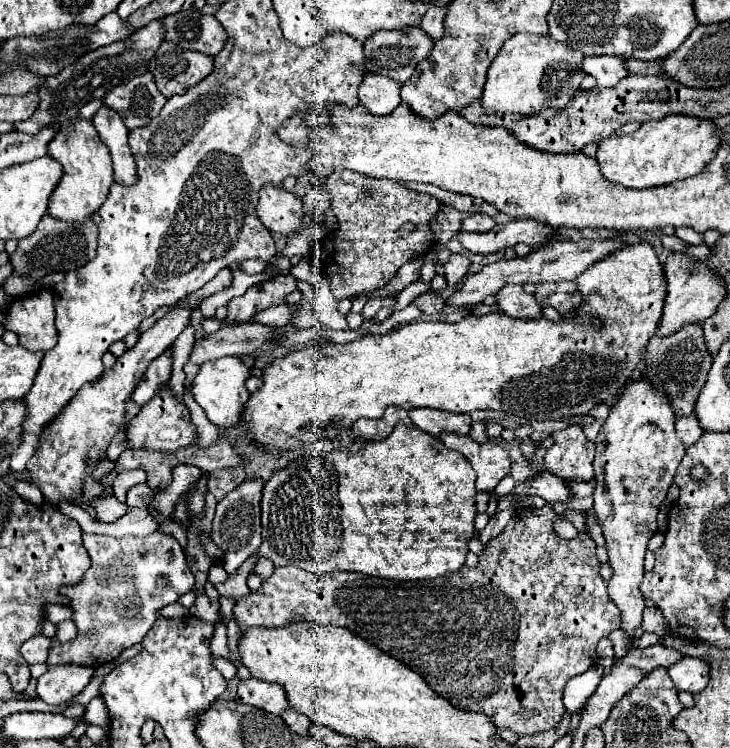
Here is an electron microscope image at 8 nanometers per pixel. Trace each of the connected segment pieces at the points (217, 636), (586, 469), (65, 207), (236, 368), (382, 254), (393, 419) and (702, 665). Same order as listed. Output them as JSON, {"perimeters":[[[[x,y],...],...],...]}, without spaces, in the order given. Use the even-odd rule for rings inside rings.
{"perimeters":[[[[222,622],[216,624],[216,630],[214,630],[214,636],[210,642],[210,650],[222,658],[230,658],[230,652],[226,646],[226,626]]],[[[568,426],[560,432],[554,432],[552,440],[554,440],[554,444],[544,456],[544,472],[556,474],[556,476],[564,478],[566,482],[590,482],[594,478],[594,468],[592,468],[594,442],[590,442],[586,438],[584,430],[580,426]]],[[[80,118],[70,124],[64,124],[60,128],[58,136],[54,136],[54,140],[50,142],[48,154],[52,158],[58,158],[58,162],[62,162],[62,166],[64,166],[62,182],[58,184],[58,190],[54,190],[54,194],[50,196],[48,214],[66,224],[90,220],[92,214],[98,212],[98,208],[106,202],[108,190],[114,182],[110,152],[100,142],[92,122]]],[[[224,356],[214,362],[204,362],[200,366],[198,374],[194,376],[194,380],[190,384],[190,390],[192,390],[194,400],[202,406],[202,410],[206,412],[206,416],[212,424],[228,428],[228,426],[236,426],[240,422],[242,406],[244,406],[246,398],[250,396],[244,386],[244,380],[248,376],[250,376],[250,370],[246,366],[242,366],[240,358],[232,358],[232,356]]],[[[354,170],[332,172],[326,178],[322,190],[332,196],[330,210],[338,218],[338,232],[330,232],[326,236],[324,246],[320,248],[314,264],[320,266],[321,273],[330,276],[330,290],[336,300],[354,298],[354,296],[362,296],[362,294],[370,296],[374,290],[386,286],[402,264],[418,258],[420,254],[424,254],[432,248],[434,240],[432,240],[430,228],[428,228],[428,222],[440,210],[440,202],[434,196],[420,194],[420,192],[408,188],[408,184],[404,184],[404,182],[370,178],[370,176],[354,172]],[[406,223],[416,224],[414,234],[406,234],[404,229],[399,229]]],[[[390,406],[386,410],[386,414],[387,415],[385,416],[387,416],[387,418],[385,419],[392,428],[394,428],[398,422],[403,422],[410,427],[414,426],[412,420],[408,418],[408,411],[405,409],[396,406]],[[404,414],[406,414],[406,416],[404,416]]],[[[684,656],[668,668],[668,674],[674,686],[678,690],[686,690],[692,694],[700,692],[708,684],[708,672],[710,672],[710,666],[704,660],[694,656]]]]}

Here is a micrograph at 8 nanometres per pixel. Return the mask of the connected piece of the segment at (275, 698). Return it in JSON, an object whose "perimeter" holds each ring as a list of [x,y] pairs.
{"perimeter":[[[248,678],[238,682],[238,700],[276,716],[280,716],[288,708],[284,688],[280,684],[270,684],[258,678]]]}

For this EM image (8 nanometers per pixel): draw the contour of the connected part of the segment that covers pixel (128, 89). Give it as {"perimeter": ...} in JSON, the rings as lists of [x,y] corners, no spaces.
{"perimeter":[[[150,74],[136,76],[104,96],[104,104],[116,110],[130,130],[146,126],[162,110],[166,100]]]}

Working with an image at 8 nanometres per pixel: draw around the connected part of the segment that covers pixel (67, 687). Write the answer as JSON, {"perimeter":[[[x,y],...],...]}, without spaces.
{"perimeter":[[[58,664],[48,666],[48,670],[38,678],[38,698],[48,704],[62,704],[74,698],[90,682],[94,670],[90,666]]]}

